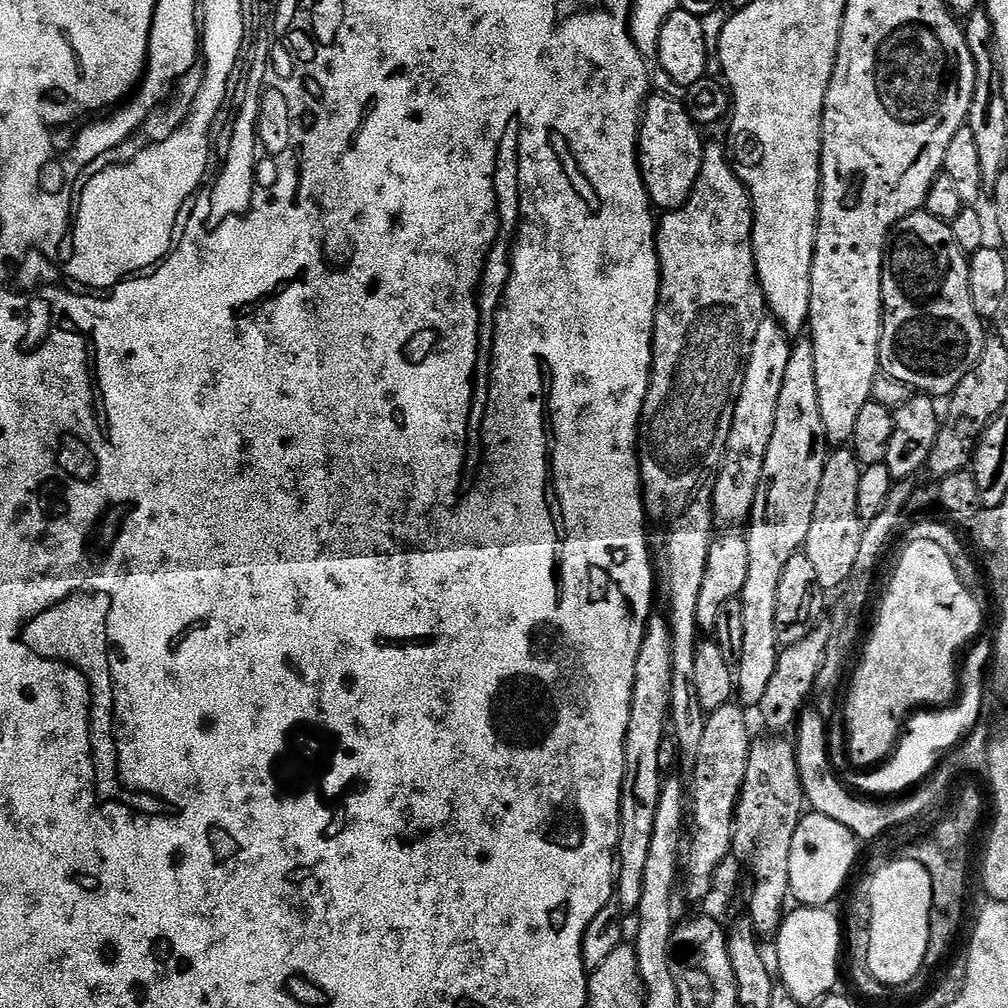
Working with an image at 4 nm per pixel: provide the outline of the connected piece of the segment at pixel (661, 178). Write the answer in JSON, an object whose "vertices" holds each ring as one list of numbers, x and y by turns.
{"vertices":[[659,94,653,97,642,109,636,154,640,162,642,182,653,209,673,212,686,203,694,190,698,170,702,168,704,161,706,140,705,137,700,137,701,129,690,119,683,103]]}

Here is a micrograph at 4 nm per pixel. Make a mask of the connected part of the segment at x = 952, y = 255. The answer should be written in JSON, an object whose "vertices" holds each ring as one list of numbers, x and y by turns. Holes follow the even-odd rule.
{"vertices":[[922,210,902,218,890,233,890,247,884,253,882,270,884,318,880,325,880,372,933,398,951,397,958,382,978,362,986,339,985,321,974,310,970,298,969,257,954,242,949,228,946,222,938,222,938,218],[938,231,944,235,936,236]]}

